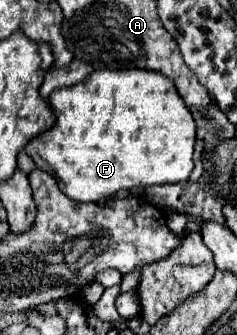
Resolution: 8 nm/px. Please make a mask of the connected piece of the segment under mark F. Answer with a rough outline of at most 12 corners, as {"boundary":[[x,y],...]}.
{"boundary":[[93,71],[25,151],[75,201],[181,183],[195,119],[173,81]]}

